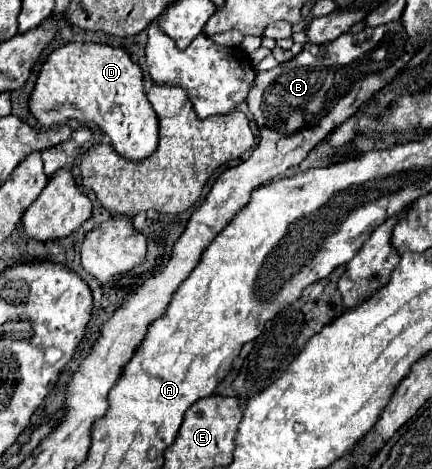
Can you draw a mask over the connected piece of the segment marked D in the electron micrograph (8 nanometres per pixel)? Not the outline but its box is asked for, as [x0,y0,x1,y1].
[30,42,158,162]

